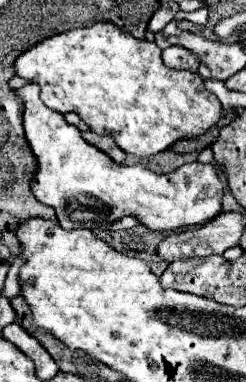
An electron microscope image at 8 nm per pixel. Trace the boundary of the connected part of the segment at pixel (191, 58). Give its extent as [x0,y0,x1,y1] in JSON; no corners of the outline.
[162,47,200,71]

